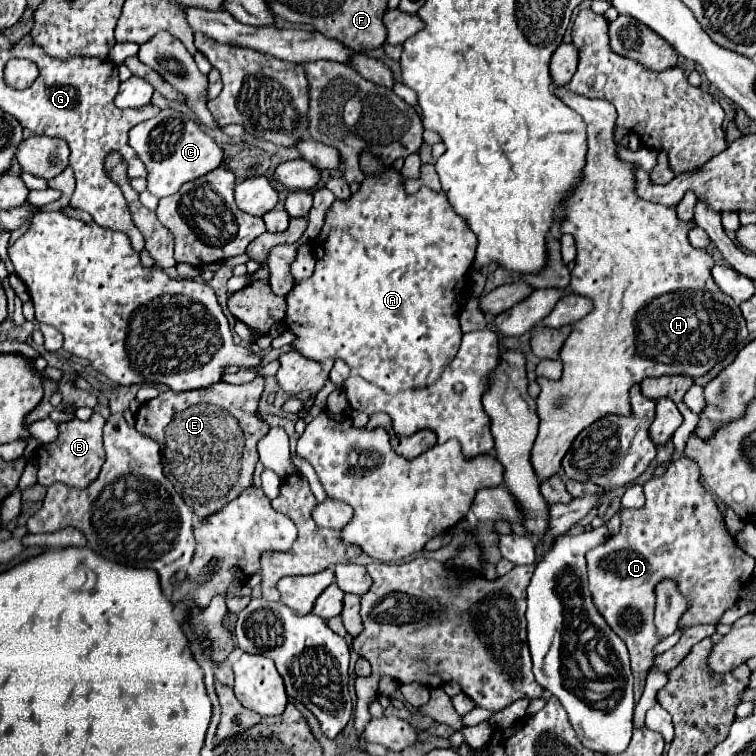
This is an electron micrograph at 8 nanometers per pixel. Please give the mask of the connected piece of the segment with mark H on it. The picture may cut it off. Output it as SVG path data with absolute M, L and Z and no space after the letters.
M556 86L554 90L566 106L582 116L588 134L586 166L580 182L562 202L564 220L560 232L572 234L578 248L570 288L574 294L592 298L594 310L572 326L572 332L560 350L560 360L564 364L562 378L558 382L540 378L538 382L542 388L536 400L540 426L532 448L532 466L542 480L560 470L564 454L586 426L608 414L630 414L628 390L632 382L638 384L646 376L662 374L684 374L690 378L702 376L728 354L740 350L748 340L748 328L740 306L720 292L710 274L714 258L706 250L698 250L688 242L688 230L694 222L682 222L674 208L652 204L636 196L634 174L630 170L632 164L620 162L614 154L614 106L604 100L584 98L582 94L568 90L568 86Z

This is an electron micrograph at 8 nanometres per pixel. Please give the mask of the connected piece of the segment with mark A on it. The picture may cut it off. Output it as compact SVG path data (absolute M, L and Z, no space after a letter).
M364 154L360 158L360 166L368 176L362 182L362 188L356 194L352 194L352 198L348 202L336 200L332 204L332 208L326 214L322 232L312 242L312 248L316 252L314 274L304 282L296 282L296 288L286 296L286 304L288 304L286 326L296 334L296 340L294 340L296 350L300 354L304 354L306 358L312 358L318 362L324 362L328 358L334 358L334 360L340 358L364 380L378 384L386 392L398 392L404 388L414 388L414 386L428 386L428 384L436 382L436 378L440 376L440 372L446 368L446 364L450 362L450 358L456 354L456 350L460 346L462 330L460 330L460 322L456 318L456 310L458 310L456 296L466 290L466 272L476 256L476 236L472 234L472 230L468 228L464 218L454 214L454 210L444 194L436 194L430 188L420 188L418 194L408 196L404 192L400 174L394 172L392 168L384 168L380 162L376 162L376 158L372 154Z

